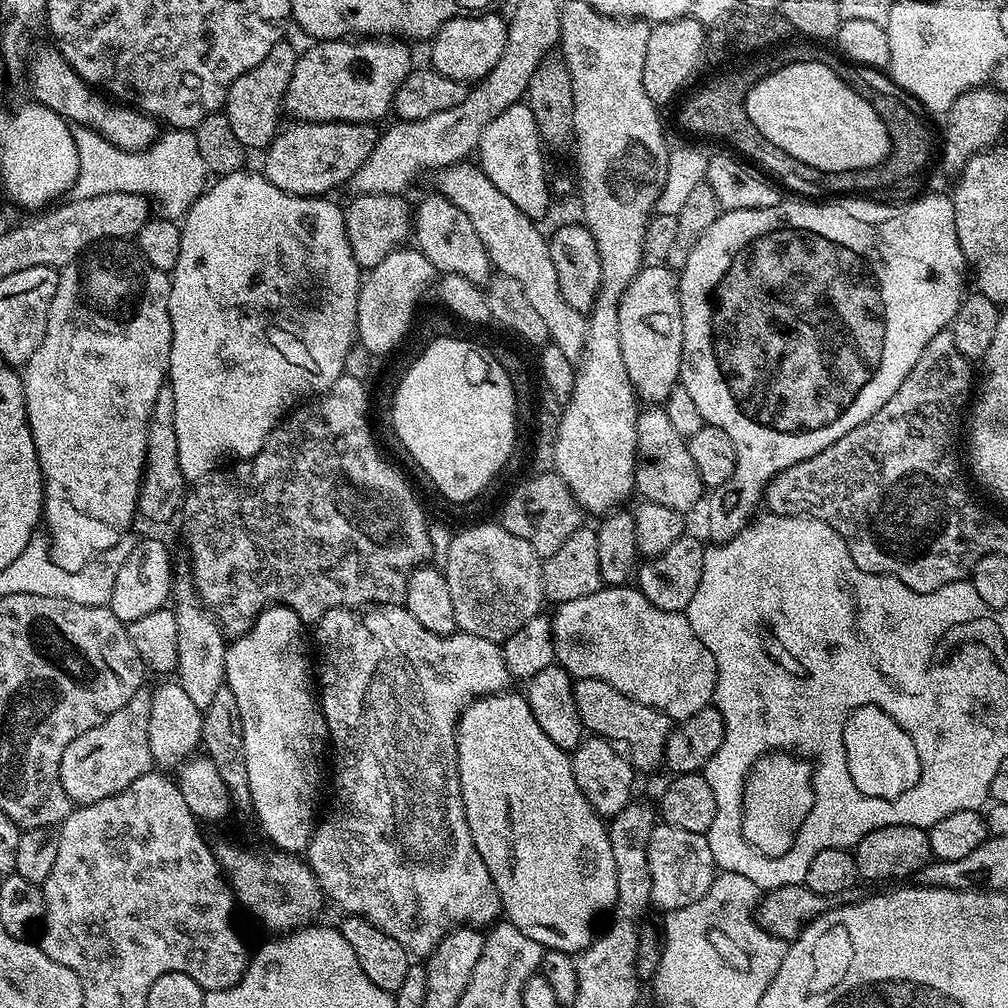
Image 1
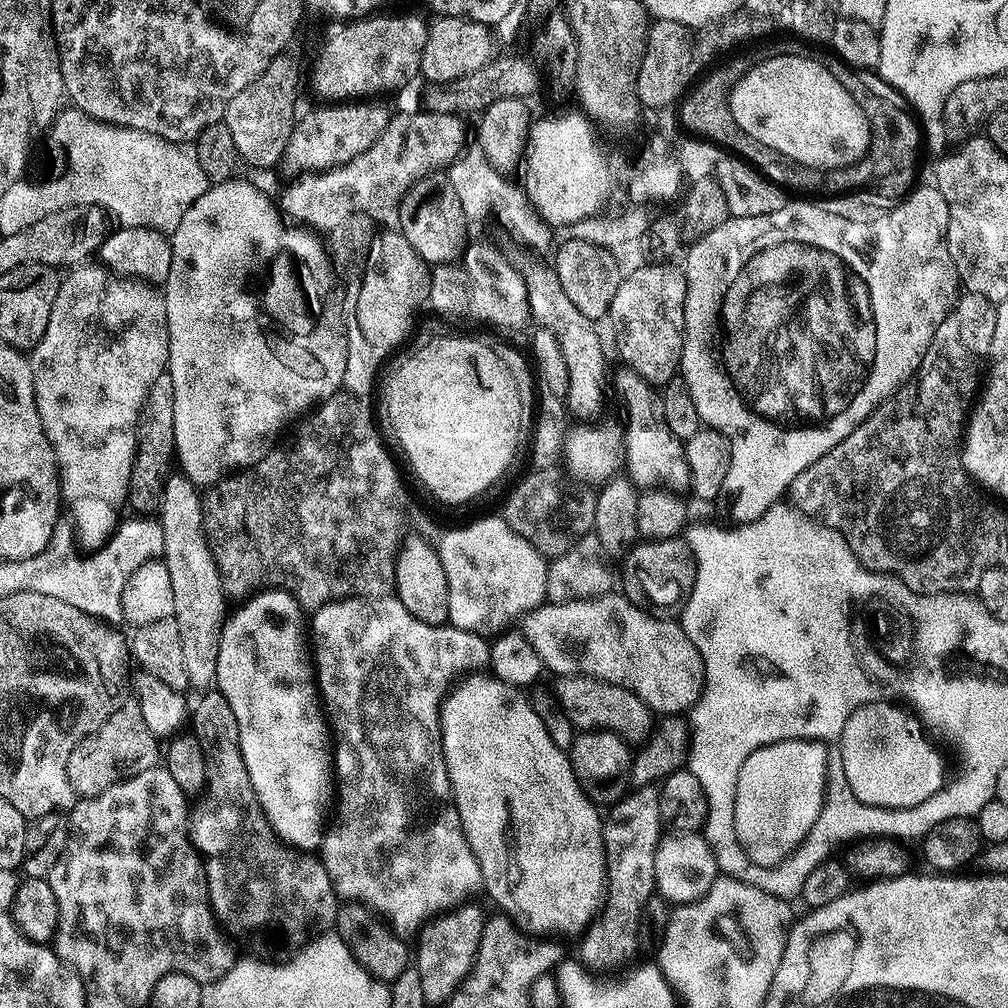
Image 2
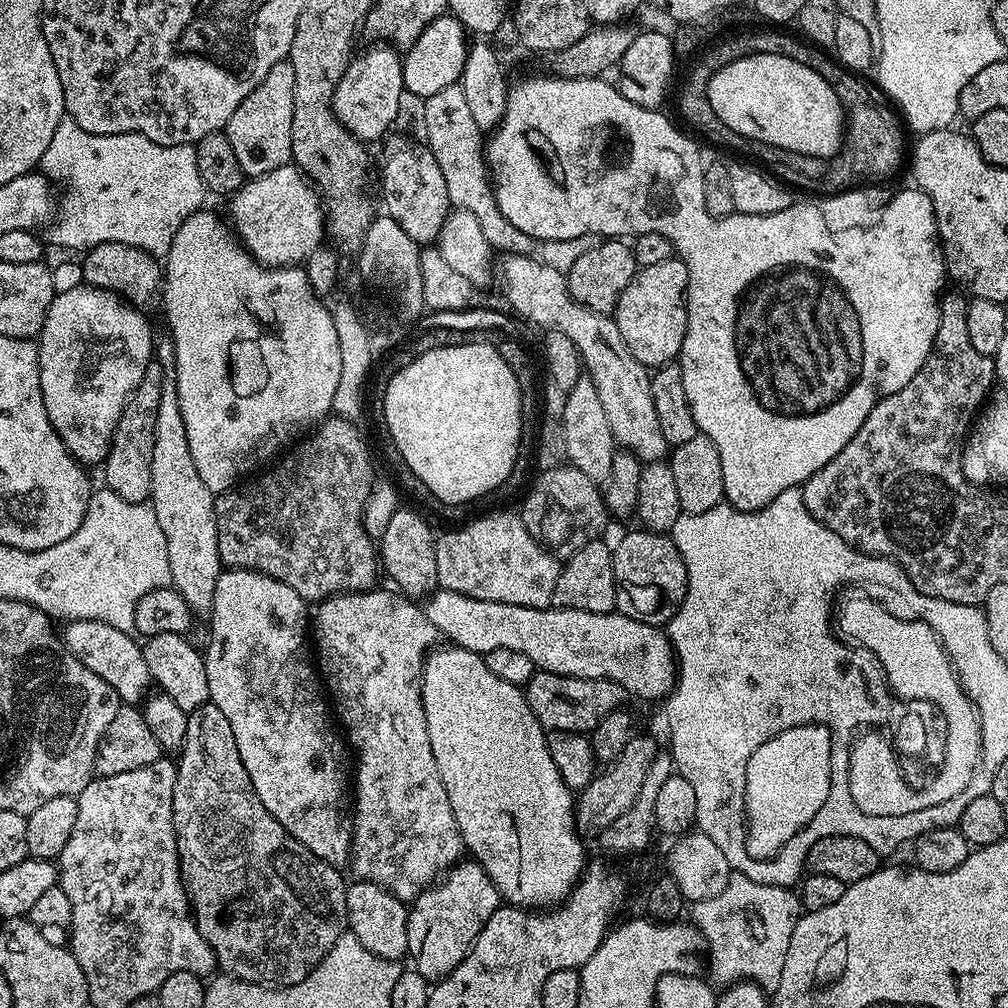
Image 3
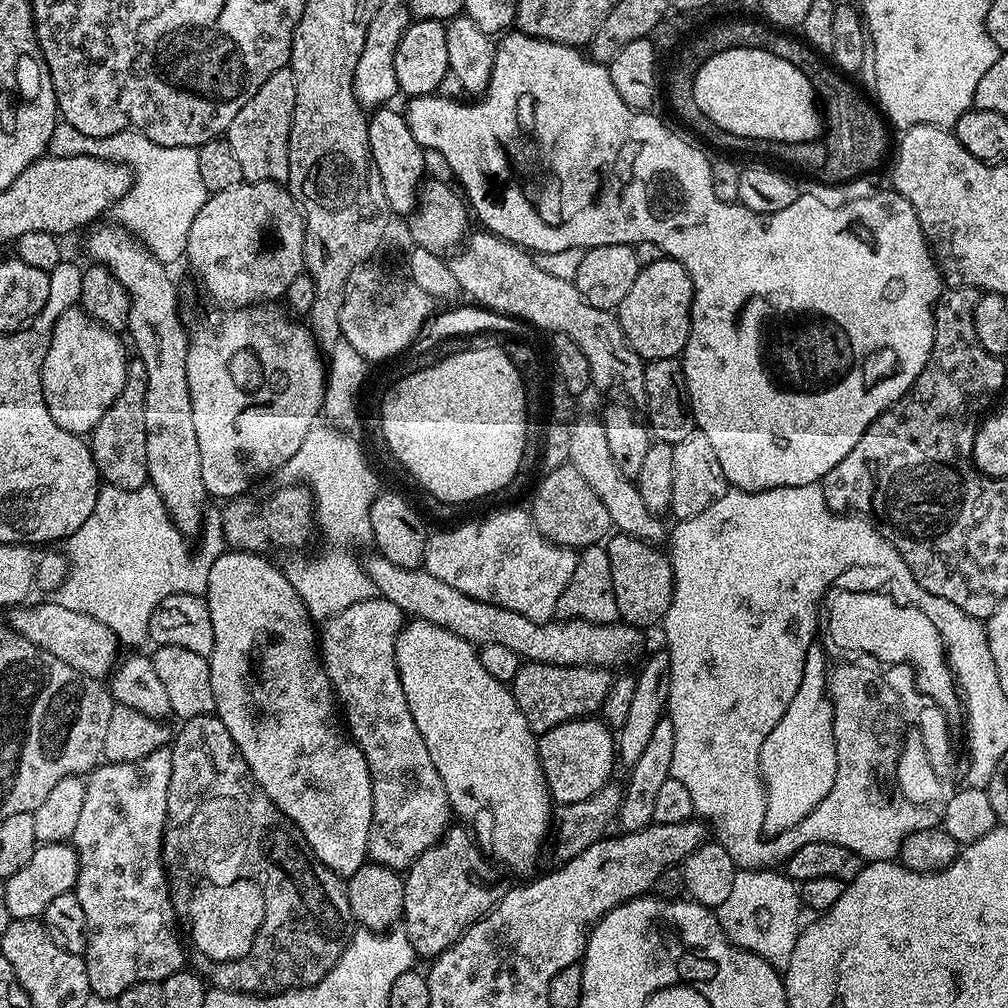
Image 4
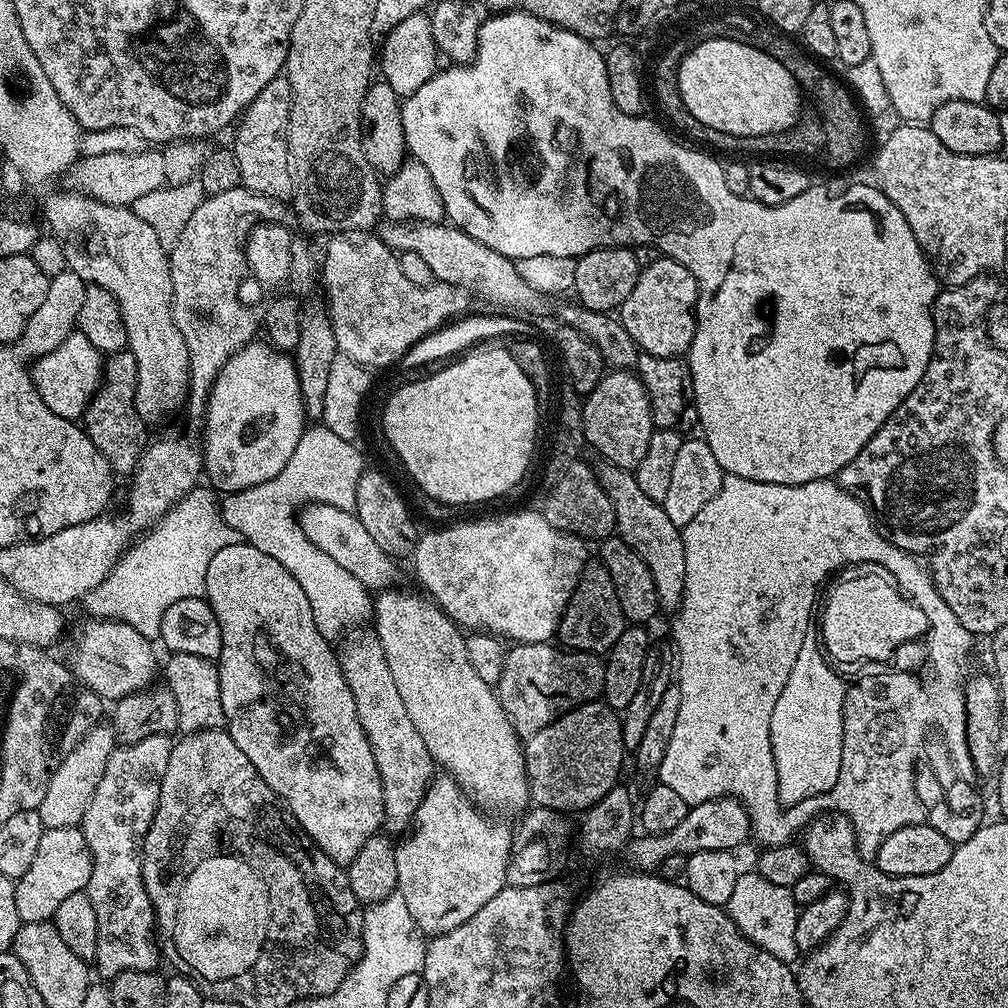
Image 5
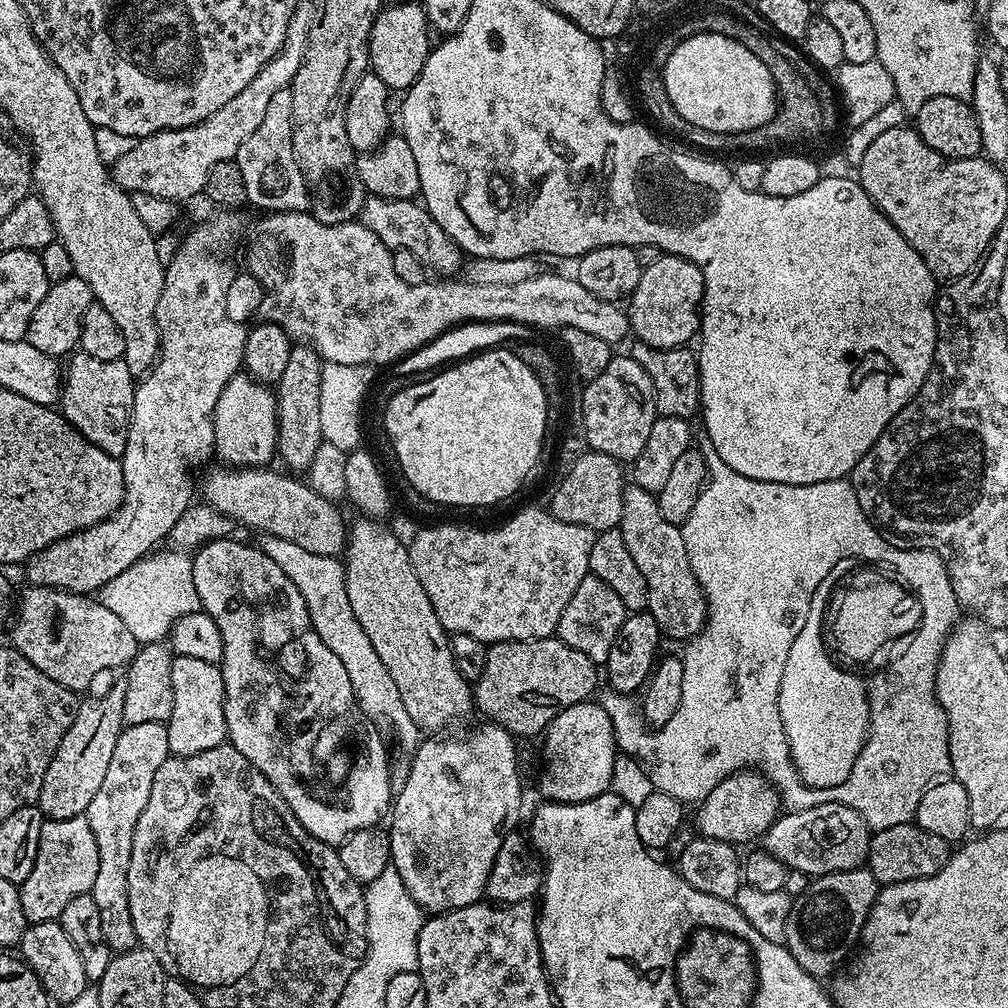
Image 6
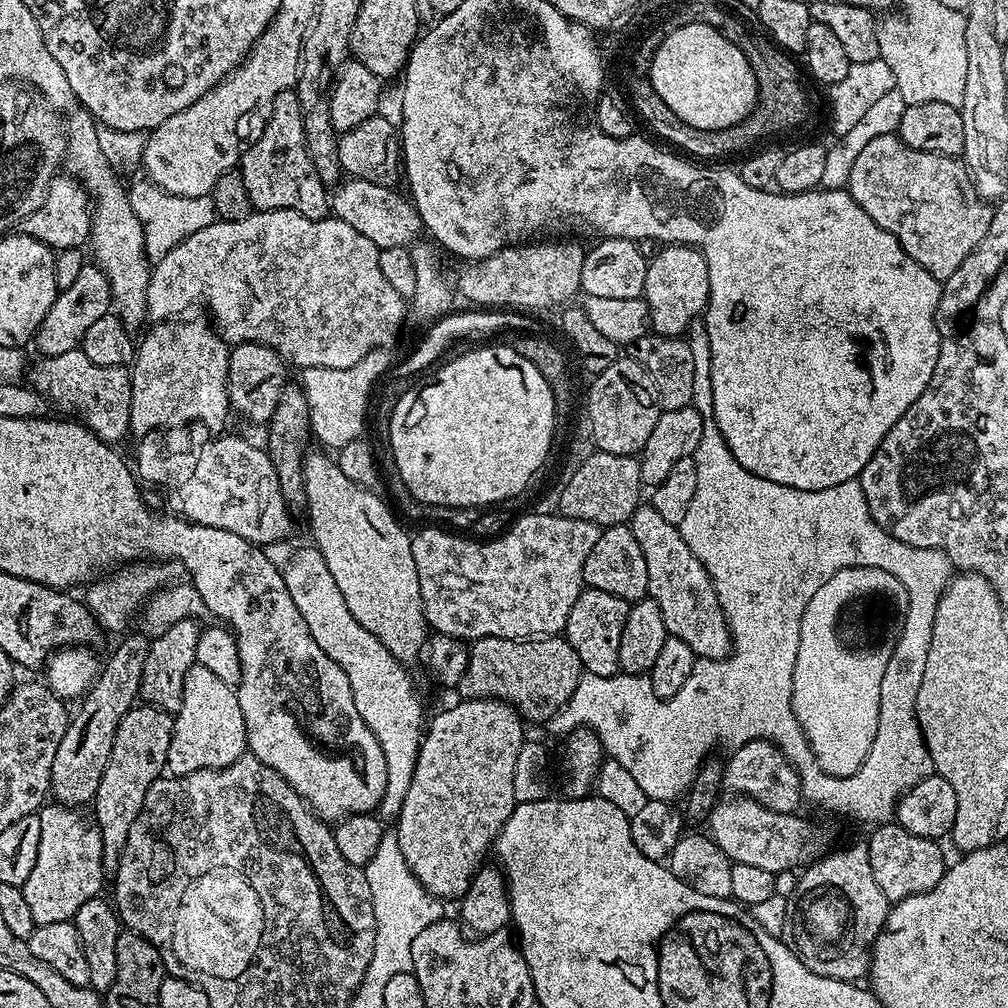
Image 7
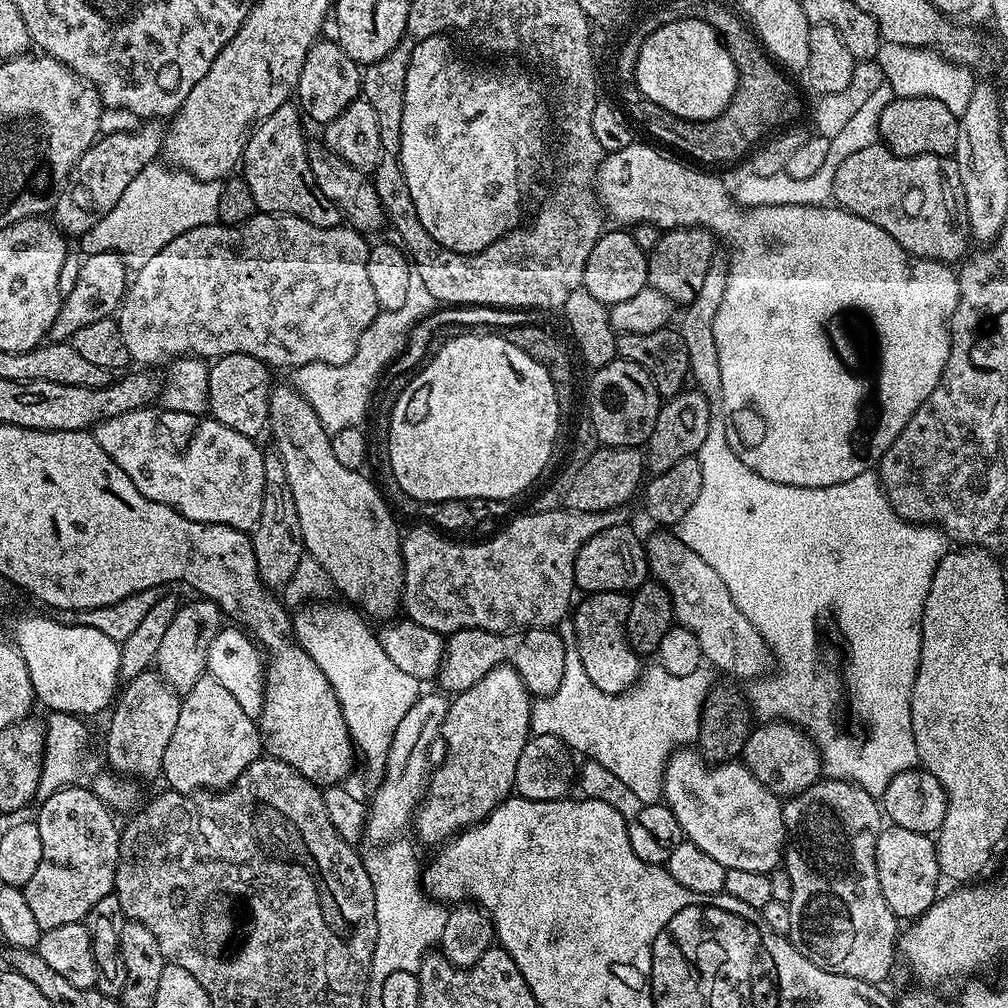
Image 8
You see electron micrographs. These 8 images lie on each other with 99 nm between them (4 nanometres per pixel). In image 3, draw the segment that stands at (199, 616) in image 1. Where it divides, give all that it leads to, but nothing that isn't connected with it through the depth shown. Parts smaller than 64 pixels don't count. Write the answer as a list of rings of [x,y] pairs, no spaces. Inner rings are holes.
[[[165,379],[162,386],[162,399],[158,402],[158,419],[154,422],[154,462],[150,462],[150,482],[152,495],[150,503],[162,526],[166,538],[166,554],[170,558],[171,587],[192,607],[193,613],[211,613],[214,590],[222,571],[218,554],[218,530],[216,529],[216,501],[214,493],[202,482],[202,477],[190,458],[190,442],[186,442],[186,422],[182,422],[182,408],[178,402],[175,379]]]

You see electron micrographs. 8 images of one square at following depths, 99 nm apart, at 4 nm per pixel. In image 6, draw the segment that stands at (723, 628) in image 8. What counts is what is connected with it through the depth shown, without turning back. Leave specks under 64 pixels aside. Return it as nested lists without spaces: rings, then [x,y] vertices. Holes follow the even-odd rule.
[[[629,483],[622,494],[619,529],[622,542],[626,542],[626,550],[630,550],[630,558],[634,558],[638,570],[642,570],[642,578],[646,578],[646,610],[658,623],[661,635],[679,642],[695,637],[707,620],[707,604],[702,586],[698,578],[694,578],[694,570],[686,554],[686,542],[680,533],[681,525],[671,524],[662,518],[659,499],[653,493]]]

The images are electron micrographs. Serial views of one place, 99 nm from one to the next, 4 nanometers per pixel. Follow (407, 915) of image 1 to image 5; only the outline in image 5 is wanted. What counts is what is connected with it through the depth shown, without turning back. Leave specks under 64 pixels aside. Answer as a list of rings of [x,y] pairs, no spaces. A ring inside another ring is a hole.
[[[371,631],[359,632],[349,635],[339,645],[340,666],[358,706],[358,722],[362,722],[362,730],[366,730],[370,750],[374,750],[384,803],[383,827],[389,828],[389,833],[403,833],[432,785],[434,761],[430,750],[426,750],[426,742],[422,742],[422,734],[414,730],[414,722],[410,722],[410,714],[406,714],[402,694],[398,694],[394,686],[394,674],[390,674],[390,666],[386,666],[378,638]]]

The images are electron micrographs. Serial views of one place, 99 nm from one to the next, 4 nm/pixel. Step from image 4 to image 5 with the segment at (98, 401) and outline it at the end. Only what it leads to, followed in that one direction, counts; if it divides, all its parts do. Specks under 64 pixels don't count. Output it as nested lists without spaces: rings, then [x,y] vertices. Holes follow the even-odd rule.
[[[78,330],[71,332],[62,346],[39,357],[30,368],[32,381],[42,402],[46,402],[46,406],[50,406],[50,410],[54,410],[54,414],[64,420],[74,421],[83,417],[92,396],[99,390],[103,370],[101,352],[90,344],[90,338],[86,338]]]

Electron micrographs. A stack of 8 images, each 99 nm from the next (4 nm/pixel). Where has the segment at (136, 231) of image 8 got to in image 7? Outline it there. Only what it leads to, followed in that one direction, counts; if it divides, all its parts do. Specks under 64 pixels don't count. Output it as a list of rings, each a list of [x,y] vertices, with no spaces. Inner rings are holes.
[[[141,180],[132,188],[129,187],[129,200],[135,216],[143,226],[144,251],[151,261],[158,261],[165,257],[178,244],[190,234],[205,229],[215,223],[216,215],[209,197],[182,198],[162,191],[156,184],[149,180]]]

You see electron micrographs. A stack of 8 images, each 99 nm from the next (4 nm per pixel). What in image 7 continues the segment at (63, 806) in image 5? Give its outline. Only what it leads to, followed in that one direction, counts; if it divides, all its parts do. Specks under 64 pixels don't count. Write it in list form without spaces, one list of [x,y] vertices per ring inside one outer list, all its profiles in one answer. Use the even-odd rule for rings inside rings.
[[[143,631],[131,632],[109,654],[108,661],[103,661],[95,682],[79,701],[80,709],[71,713],[62,742],[58,742],[58,754],[54,754],[54,766],[50,770],[50,796],[57,804],[88,806],[96,799],[98,782],[102,782],[110,750],[114,746],[118,722],[122,722],[140,696],[142,669],[146,666],[146,654],[150,654],[152,645],[151,639]]]

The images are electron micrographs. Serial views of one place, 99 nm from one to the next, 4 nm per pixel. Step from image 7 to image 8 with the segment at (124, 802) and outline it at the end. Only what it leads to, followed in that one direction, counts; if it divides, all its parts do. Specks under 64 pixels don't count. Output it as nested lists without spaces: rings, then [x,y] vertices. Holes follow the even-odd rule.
[[[155,670],[143,672],[127,681],[119,689],[118,695],[110,708],[112,717],[108,720],[108,737],[104,740],[104,752],[108,755],[107,767],[113,772],[120,773],[125,778],[132,778],[132,776],[159,777],[162,772],[164,751],[166,746],[170,746],[170,737],[174,734],[174,726],[178,726],[180,701],[181,697],[173,692],[171,686]]]

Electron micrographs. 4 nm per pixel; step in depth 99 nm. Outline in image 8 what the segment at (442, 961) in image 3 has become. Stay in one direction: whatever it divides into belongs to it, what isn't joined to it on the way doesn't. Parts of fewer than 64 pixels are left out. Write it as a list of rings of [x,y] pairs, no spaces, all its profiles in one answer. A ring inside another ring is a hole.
[[[505,663],[478,678],[478,682],[470,686],[470,690],[462,690],[451,697],[442,729],[442,744],[444,740],[448,753],[437,768],[435,765],[431,769],[428,789],[414,813],[415,839],[421,845],[424,843],[439,846],[444,841],[451,840],[461,830],[485,820],[503,800],[513,795],[518,758],[522,755],[522,746],[526,746],[532,732],[532,702],[533,697],[522,682],[518,670]]]

